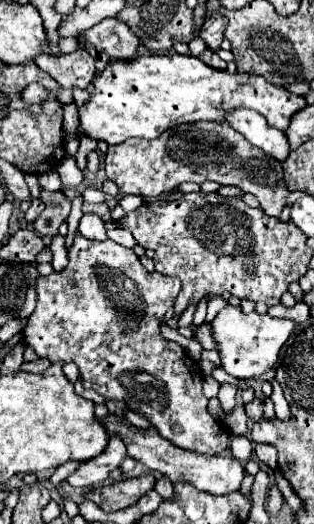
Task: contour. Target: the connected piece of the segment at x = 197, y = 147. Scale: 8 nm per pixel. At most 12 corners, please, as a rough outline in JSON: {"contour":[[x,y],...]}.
{"contour":[[228,123],[108,147],[106,175],[148,201],[180,183],[286,205],[282,167]]}

